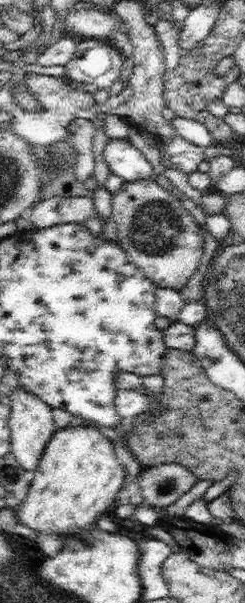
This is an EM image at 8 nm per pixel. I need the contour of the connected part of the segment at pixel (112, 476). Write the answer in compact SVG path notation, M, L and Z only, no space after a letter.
M70 425L59 429L46 449L27 498L21 504L19 520L37 532L58 533L64 539L77 534L81 529L95 529L99 517L111 513L111 509L121 503L117 497L125 479L125 467L115 453L115 443L99 427Z

